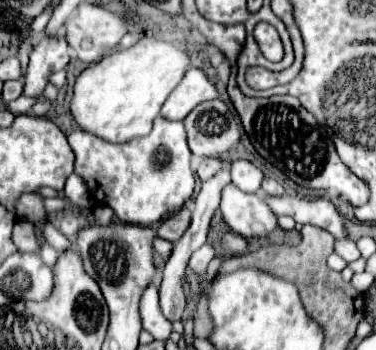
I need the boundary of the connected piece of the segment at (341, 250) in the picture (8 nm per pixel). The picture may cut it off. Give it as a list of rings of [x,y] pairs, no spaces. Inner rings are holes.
[[[337,242],[335,252],[341,254],[347,262],[353,262],[353,260],[359,258],[359,250],[353,246],[353,242]]]

